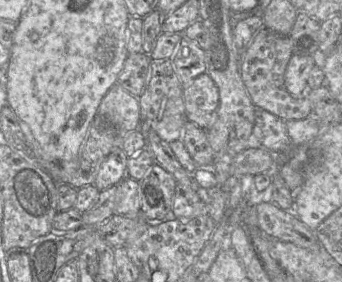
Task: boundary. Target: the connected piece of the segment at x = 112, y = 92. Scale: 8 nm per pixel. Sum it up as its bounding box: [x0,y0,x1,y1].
[97,83,141,135]

